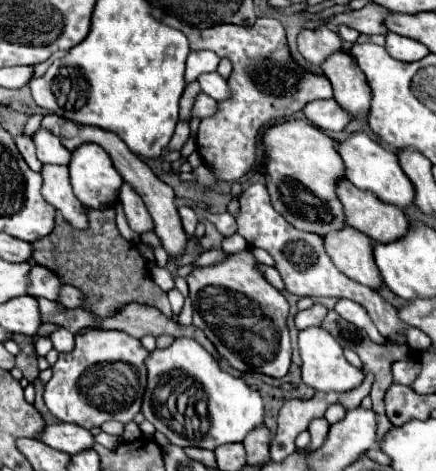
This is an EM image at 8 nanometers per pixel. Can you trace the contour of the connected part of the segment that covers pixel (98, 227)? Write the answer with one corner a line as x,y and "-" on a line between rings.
108,207
104,211
86,209
90,227
86,231
78,231
70,227
60,213
56,213
56,227
48,237
34,241
34,261
42,267
48,267
52,273
60,277
62,283
78,287
84,295
82,307
98,319
106,319
116,315
128,303
142,303
156,307
166,317
172,317
168,295
152,281
148,273
146,261
140,257
134,243
126,241
114,221
114,209

